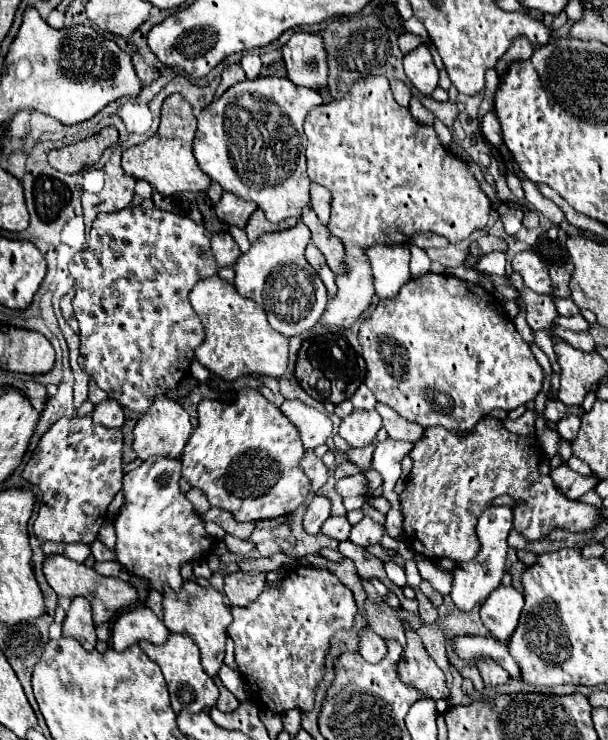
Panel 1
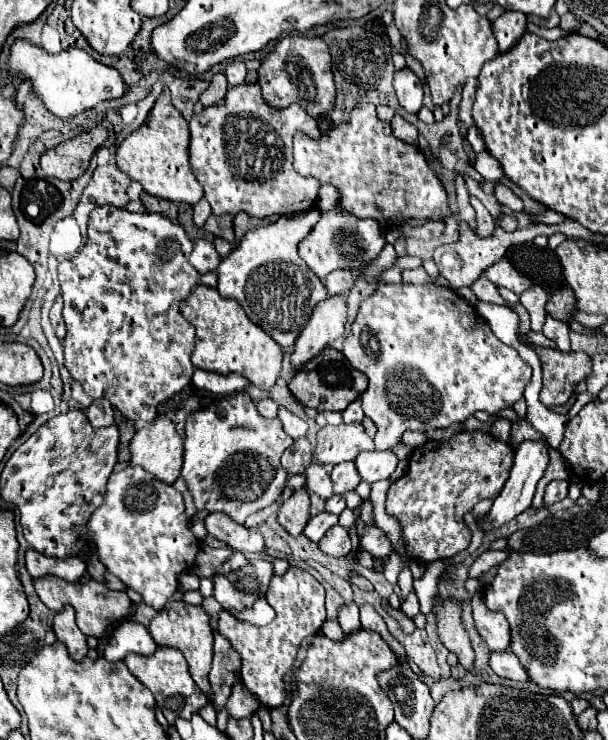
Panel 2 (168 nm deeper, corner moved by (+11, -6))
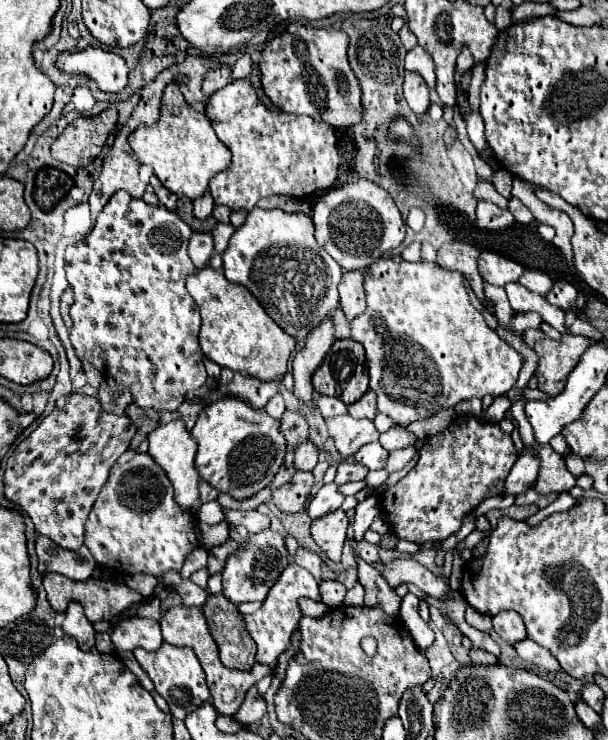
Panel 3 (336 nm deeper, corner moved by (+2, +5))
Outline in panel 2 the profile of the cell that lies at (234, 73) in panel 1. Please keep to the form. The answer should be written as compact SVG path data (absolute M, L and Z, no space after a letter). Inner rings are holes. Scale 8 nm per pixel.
M217 73L217 75L213 75L213 79L211 79L211 85L207 87L207 91L201 95L201 105L203 107L211 107L213 103L219 103L223 97L225 97L225 93L227 93L227 89L229 89L229 85L227 85L227 79L225 79L225 75L223 73Z

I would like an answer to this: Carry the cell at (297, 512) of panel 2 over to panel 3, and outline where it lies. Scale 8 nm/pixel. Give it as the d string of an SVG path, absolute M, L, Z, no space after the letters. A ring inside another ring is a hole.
M298 470L288 484L272 490L272 500L274 500L276 508L284 514L304 512L312 484L314 484L312 472L300 472Z

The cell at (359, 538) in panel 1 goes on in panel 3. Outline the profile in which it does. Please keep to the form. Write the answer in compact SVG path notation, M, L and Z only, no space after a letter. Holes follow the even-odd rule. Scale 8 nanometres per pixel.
M340 508L336 512L330 512L326 516L320 516L312 520L310 524L310 534L314 542L322 548L322 552L328 556L332 562L340 562L342 546L346 540L346 528L348 528L348 518L346 512Z

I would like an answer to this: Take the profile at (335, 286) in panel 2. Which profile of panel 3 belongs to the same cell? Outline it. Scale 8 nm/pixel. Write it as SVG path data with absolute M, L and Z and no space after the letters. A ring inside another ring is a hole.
M358 270L344 272L342 282L338 284L338 290L340 290L340 308L346 316L346 320L350 322L358 314L362 314L366 308L364 288L362 288L362 272L358 272Z

